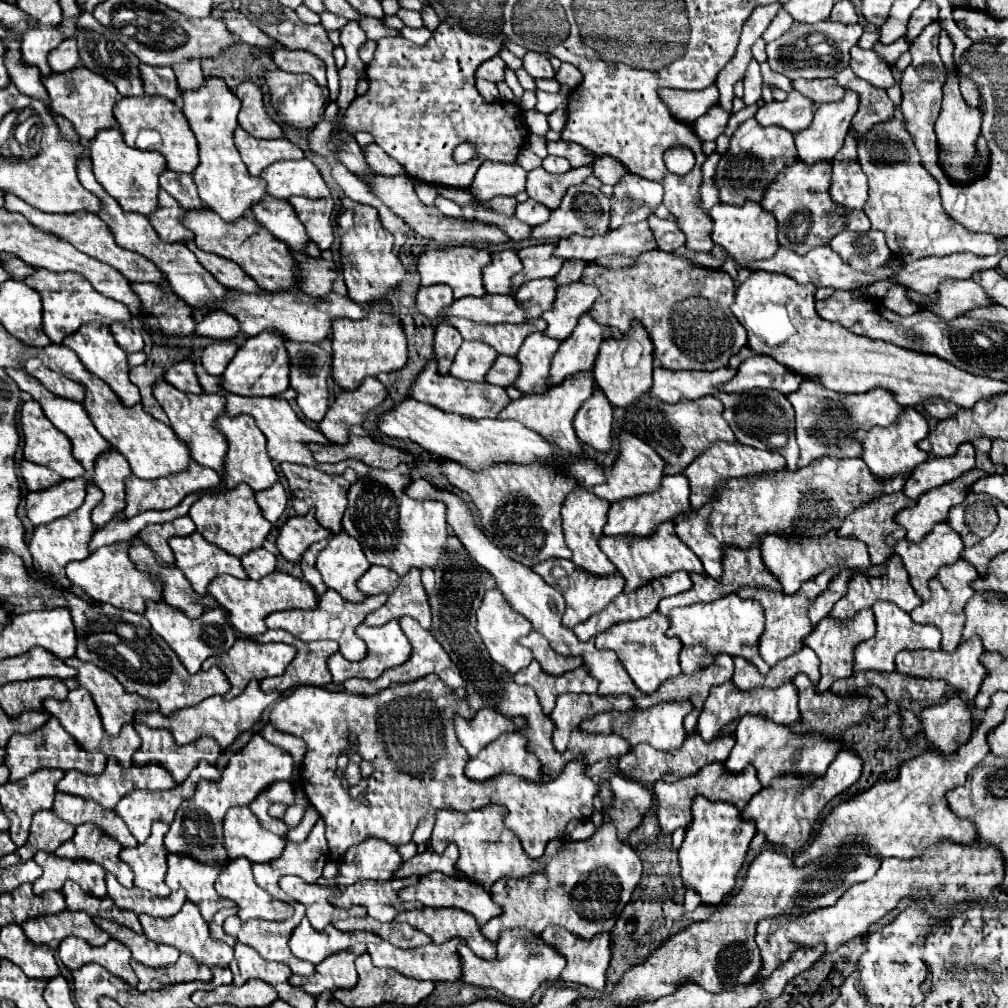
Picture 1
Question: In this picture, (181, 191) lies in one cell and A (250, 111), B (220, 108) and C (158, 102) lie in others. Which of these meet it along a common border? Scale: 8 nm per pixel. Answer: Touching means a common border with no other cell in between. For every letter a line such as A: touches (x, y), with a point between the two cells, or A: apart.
A: apart
B: touches (197, 192)
C: touches (178, 172)

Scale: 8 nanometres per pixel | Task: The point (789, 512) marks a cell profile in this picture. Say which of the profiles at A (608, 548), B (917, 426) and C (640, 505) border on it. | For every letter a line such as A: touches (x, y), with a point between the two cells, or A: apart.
A: touches (687, 546)
B: touches (874, 475)
C: touches (682, 513)

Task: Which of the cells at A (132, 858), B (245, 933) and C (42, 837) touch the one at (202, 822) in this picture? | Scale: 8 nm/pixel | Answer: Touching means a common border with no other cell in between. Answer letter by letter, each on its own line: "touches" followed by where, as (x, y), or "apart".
A: touches (164, 839)
B: apart
C: apart

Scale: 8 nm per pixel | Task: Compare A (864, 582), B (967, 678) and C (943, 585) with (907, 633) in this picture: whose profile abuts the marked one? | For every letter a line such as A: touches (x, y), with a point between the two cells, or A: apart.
A: touches (891, 603)
B: touches (913, 650)
C: touches (928, 623)

